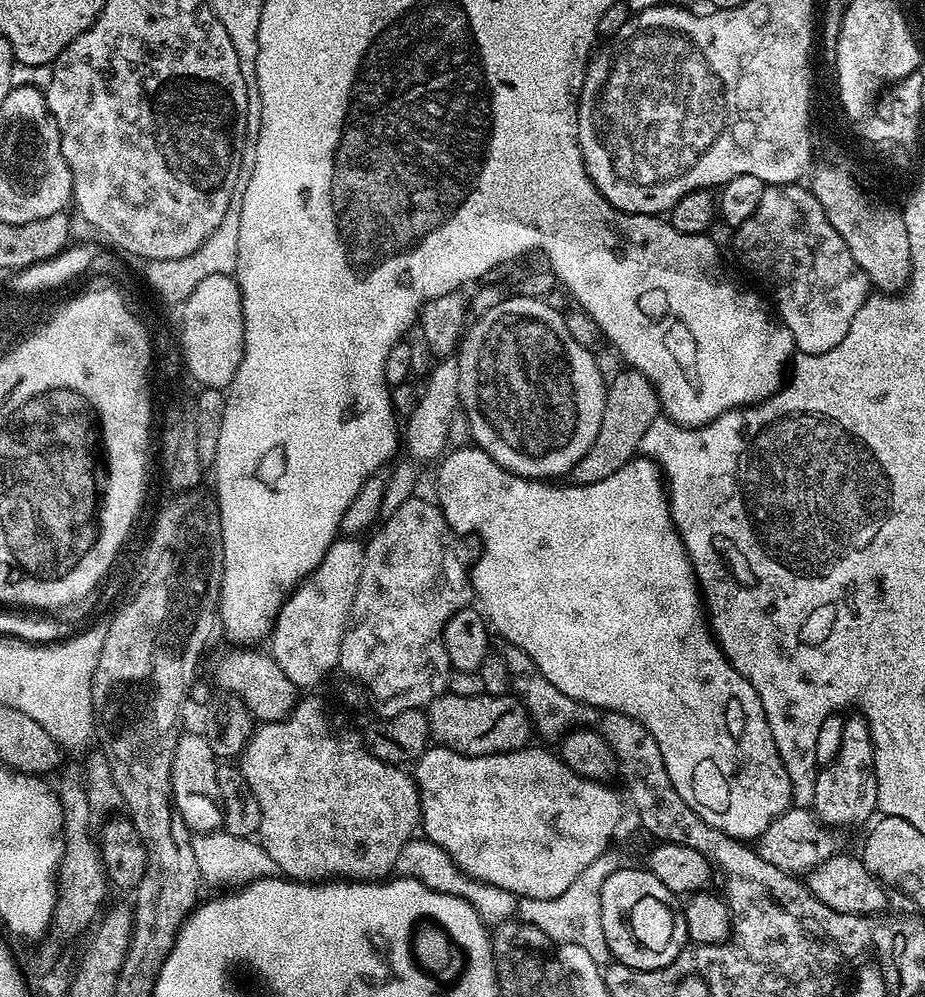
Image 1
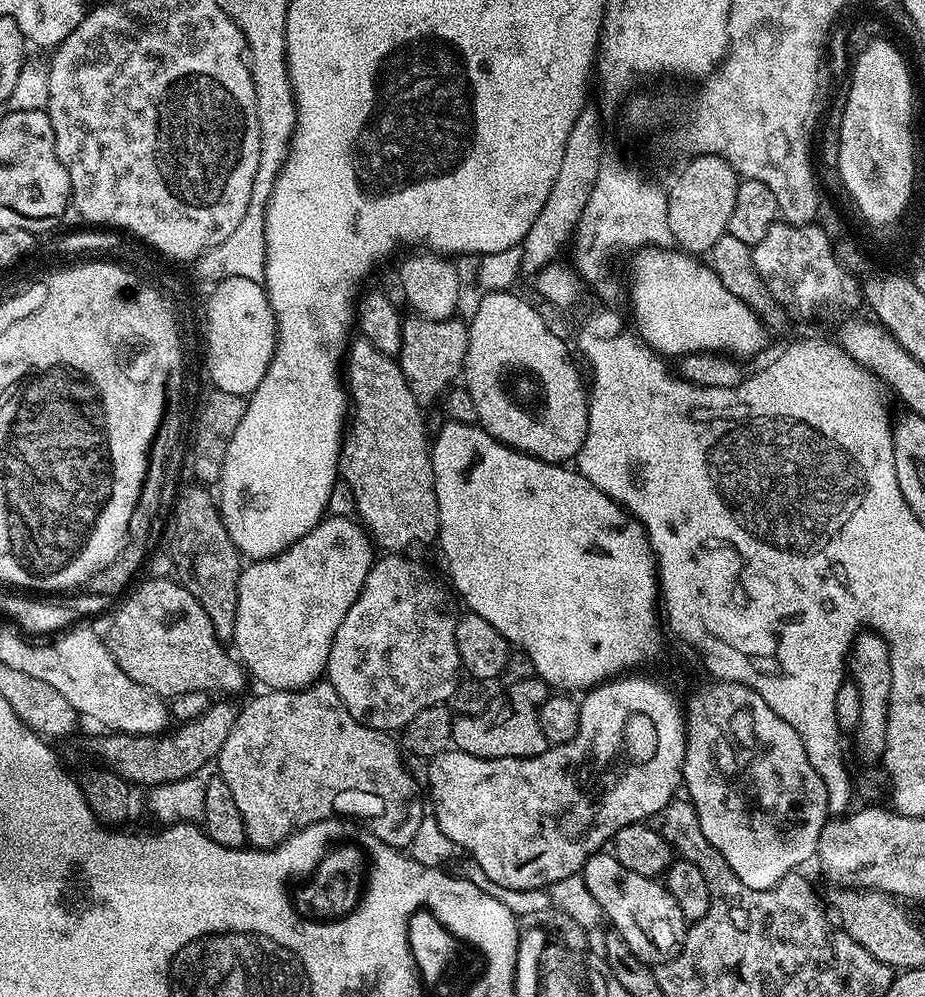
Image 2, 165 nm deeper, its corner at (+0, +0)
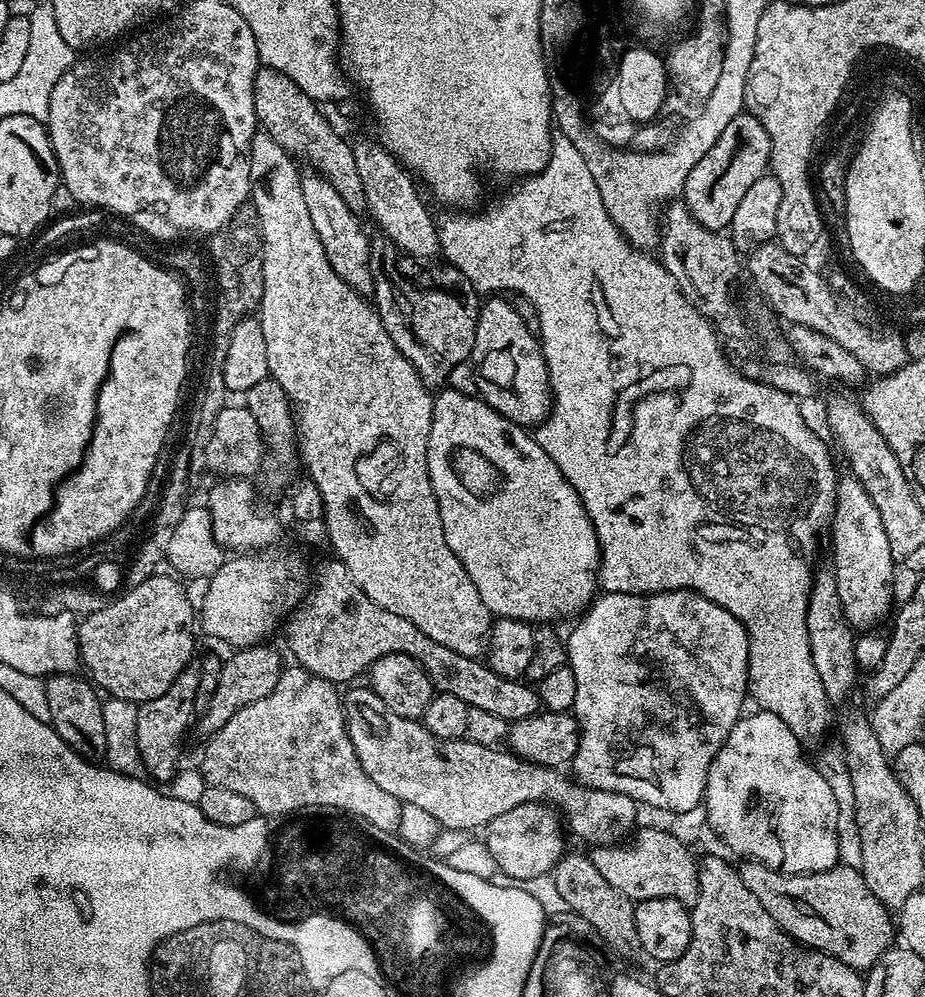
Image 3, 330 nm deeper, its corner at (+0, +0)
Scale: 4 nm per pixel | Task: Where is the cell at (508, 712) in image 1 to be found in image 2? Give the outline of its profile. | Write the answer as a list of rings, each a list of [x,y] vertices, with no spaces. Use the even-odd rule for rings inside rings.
[[[539,678],[520,680],[509,696],[489,699],[486,710],[473,716],[456,716],[452,721],[451,747],[478,758],[530,758],[549,748],[540,725],[540,705],[546,699],[546,685]]]

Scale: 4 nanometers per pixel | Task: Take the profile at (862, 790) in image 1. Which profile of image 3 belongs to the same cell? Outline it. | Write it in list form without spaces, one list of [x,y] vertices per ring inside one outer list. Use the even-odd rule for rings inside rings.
[[[845,475],[836,486],[836,513],[832,516],[832,564],[836,574],[838,598],[842,602],[842,614],[853,630],[872,630],[884,619],[889,619],[892,608],[892,568],[890,542],[882,518],[870,500],[870,494],[855,476]],[[892,608],[892,609],[891,609]],[[888,611],[889,616],[888,616]],[[888,616],[888,617],[887,617]]]

